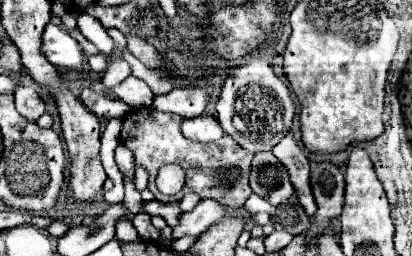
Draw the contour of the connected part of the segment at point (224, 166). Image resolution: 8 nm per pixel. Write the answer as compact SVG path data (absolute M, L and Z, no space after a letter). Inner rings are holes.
M140 110L140 128L136 126L134 130L122 130L122 142L126 148L134 152L136 164L144 166L150 174L148 190L156 196L160 202L176 202L180 196L164 196L156 188L156 176L158 170L166 164L178 164L186 170L188 176L188 190L186 192L196 192L200 198L216 198L218 202L224 202L228 206L244 206L246 198L252 194L252 188L248 184L250 176L250 162L252 156L246 152L240 144L236 144L228 134L224 134L218 144L200 144L186 140L180 134L180 122L182 118L178 114L166 114L158 110ZM190 166L198 166L198 170L190 170Z

